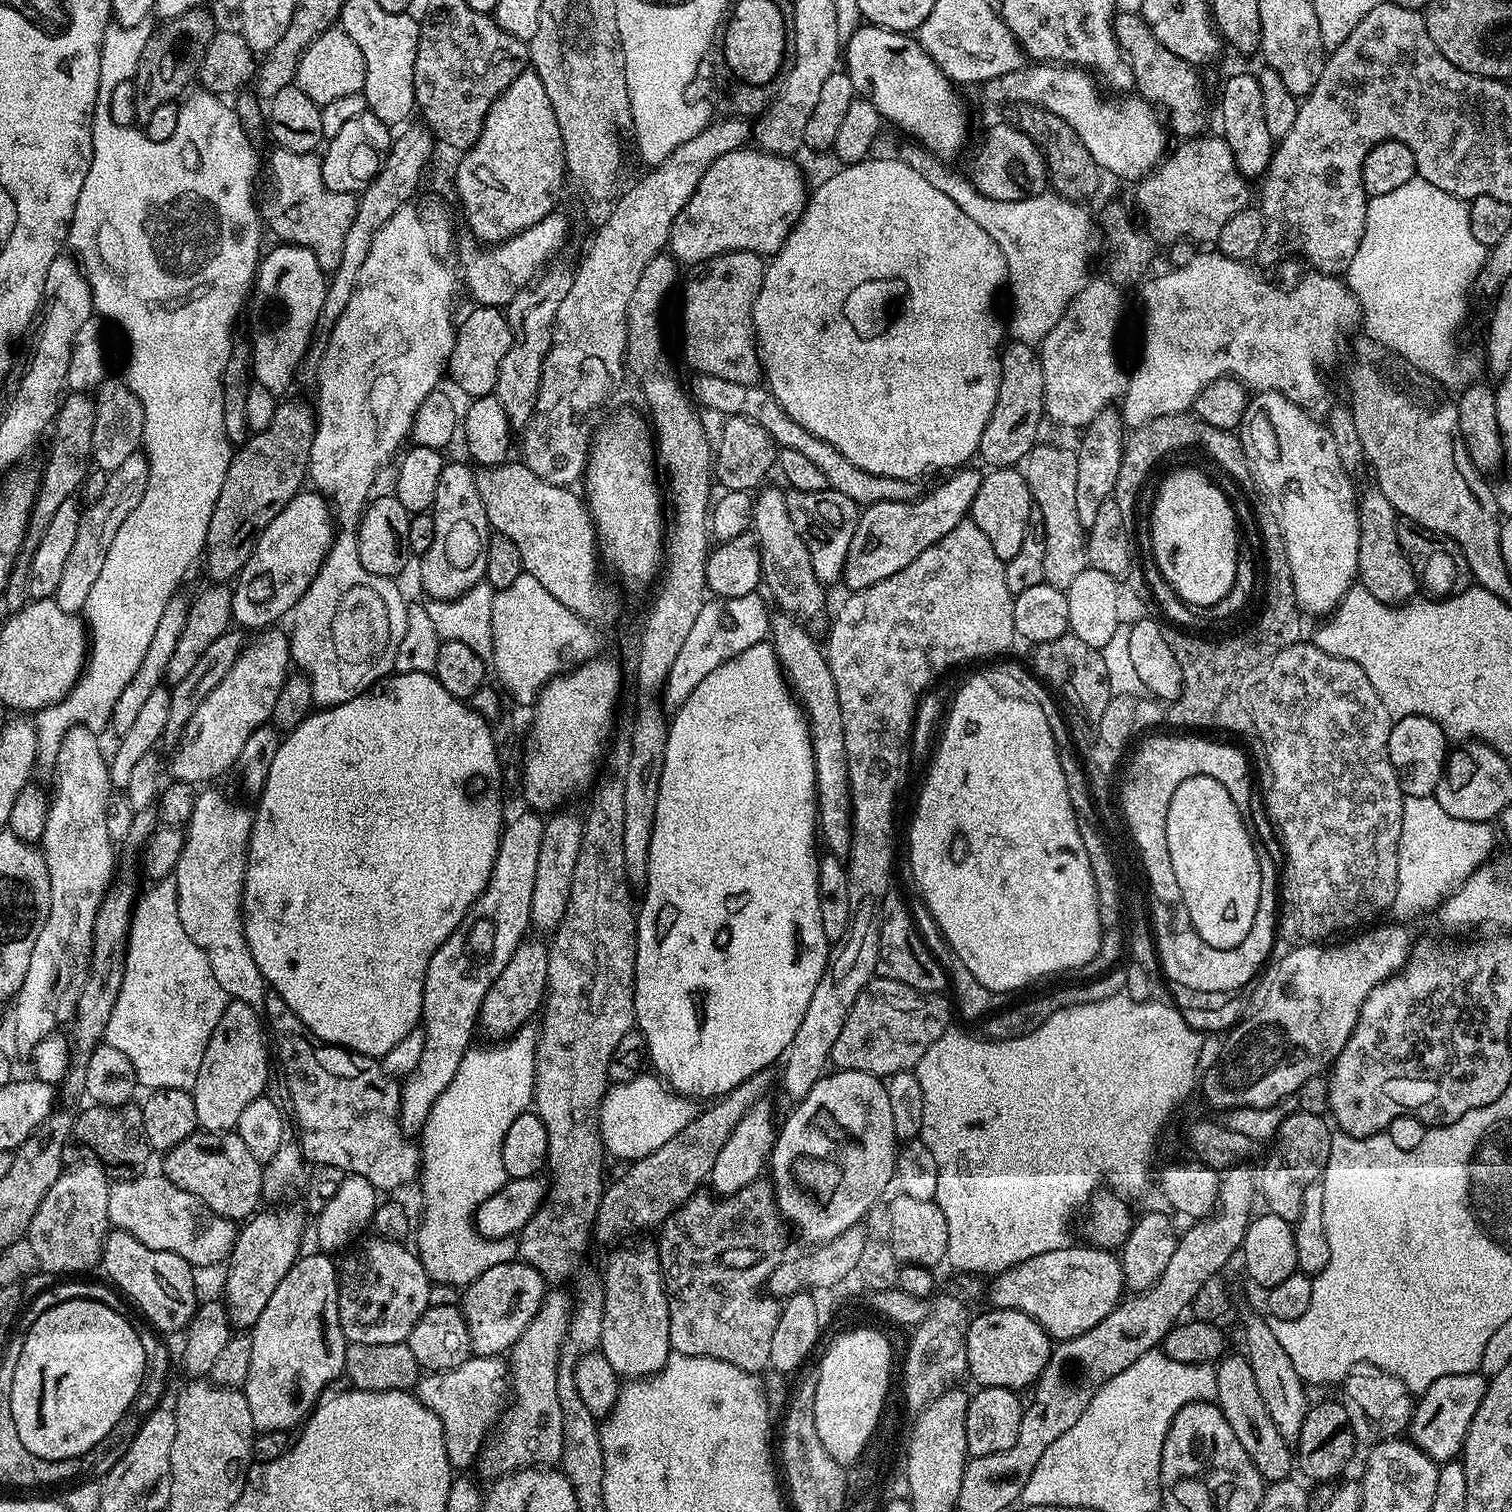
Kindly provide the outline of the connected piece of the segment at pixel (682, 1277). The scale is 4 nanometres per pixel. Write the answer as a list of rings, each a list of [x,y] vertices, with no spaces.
[[[767,1179],[755,1180],[750,1186],[738,1190],[732,1196],[717,1198],[715,1195],[697,1194],[688,1199],[682,1208],[677,1208],[659,1229],[660,1240],[660,1271],[664,1273],[664,1292],[668,1295],[668,1309],[670,1310],[670,1342],[672,1352],[681,1352],[687,1356],[705,1356],[722,1362],[730,1362],[730,1366],[736,1366],[738,1370],[747,1372],[763,1373],[763,1368],[770,1365],[770,1345],[774,1338],[774,1330],[778,1330],[778,1318],[780,1317],[781,1301],[771,1294],[760,1296],[760,1288],[767,1285],[772,1271],[785,1259],[784,1253],[784,1228],[786,1221],[780,1214],[780,1208],[776,1205],[776,1193],[773,1185]]]

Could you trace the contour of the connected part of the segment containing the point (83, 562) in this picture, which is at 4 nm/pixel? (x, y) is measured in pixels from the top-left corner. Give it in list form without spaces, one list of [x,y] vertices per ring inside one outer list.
[[[137,450],[118,465],[118,470],[108,473],[106,490],[102,496],[83,509],[78,535],[74,538],[74,547],[66,558],[66,566],[54,597],[62,610],[83,613],[86,598],[90,598],[90,589],[106,562],[106,550],[110,550],[110,542],[114,542],[114,534],[118,534],[118,526],[122,526],[122,522],[130,518],[130,510],[134,510],[134,506],[142,502],[142,494],[146,494],[147,476],[148,458],[143,451]]]

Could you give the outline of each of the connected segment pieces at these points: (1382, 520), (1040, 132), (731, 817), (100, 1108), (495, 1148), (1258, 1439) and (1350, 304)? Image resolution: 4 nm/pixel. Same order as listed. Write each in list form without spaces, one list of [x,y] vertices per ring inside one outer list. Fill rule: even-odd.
[[[1369,486],[1358,496],[1358,511],[1360,514],[1360,545],[1358,546],[1359,587],[1370,590],[1374,598],[1383,604],[1393,606],[1403,605],[1413,599],[1416,592],[1417,569],[1406,558],[1402,546],[1398,546],[1398,513],[1390,498],[1382,494],[1382,490]]]
[[[1017,104],[1014,112],[1016,127],[1022,130],[1022,134],[1026,134],[1026,138],[1035,142],[1044,155],[1050,188],[1055,195],[1084,202],[1087,201],[1087,196],[1092,196],[1099,190],[1102,169],[1094,162],[1090,150],[1082,146],[1082,138],[1078,138],[1078,134],[1074,134],[1074,130],[1070,130],[1070,126],[1066,126],[1066,122],[1062,122],[1058,114],[1052,114],[1050,110],[1038,108],[1034,104]]]
[[[765,642],[765,643],[762,643],[762,644],[755,644],[755,645],[754,645],[754,646],[750,646],[750,647],[749,647],[749,648],[747,648],[747,649],[746,649],[746,650],[742,650],[742,651],[741,651],[741,652],[740,652],[740,653],[739,653],[739,654],[738,654],[738,655],[736,655],[736,656],[735,656],[735,657],[734,657],[734,658],[730,658],[730,659],[729,659],[729,660],[727,660],[727,661],[726,661],[726,662],[725,662],[725,663],[724,663],[724,664],[723,664],[723,665],[722,665],[722,666],[718,666],[718,670],[713,670],[713,671],[712,671],[712,672],[711,672],[711,674],[706,674],[706,678],[702,678],[702,682],[698,682],[698,686],[697,686],[697,688],[695,688],[695,689],[694,689],[694,694],[690,694],[690,698],[686,698],[686,702],[685,702],[685,703],[684,703],[684,704],[682,704],[682,705],[679,705],[679,707],[677,707],[677,708],[676,708],[676,709],[675,709],[675,712],[676,712],[676,717],[674,717],[674,718],[673,718],[673,717],[671,717],[671,720],[670,720],[670,723],[669,723],[669,725],[668,725],[668,741],[667,741],[667,742],[666,742],[666,758],[665,758],[665,759],[664,759],[664,765],[663,765],[663,766],[662,766],[662,786],[661,786],[661,787],[660,787],[660,789],[659,789],[659,790],[658,790],[658,806],[657,806],[657,807],[656,807],[656,817],[655,817],[655,818],[654,818],[654,834],[653,834],[653,835],[652,835],[652,837],[651,837],[651,838],[650,838],[650,858],[649,858],[649,859],[648,859],[648,882],[647,882],[647,884],[645,884],[645,885],[643,885],[643,888],[642,888],[642,892],[644,892],[644,901],[642,901],[642,902],[641,902],[641,904],[640,904],[640,906],[639,906],[639,904],[638,904],[638,915],[637,915],[637,916],[636,916],[636,938],[637,938],[637,944],[636,944],[636,983],[635,983],[635,989],[636,989],[636,997],[635,997],[635,998],[634,998],[634,1006],[635,1006],[635,1007],[636,1007],[636,1015],[635,1015],[635,1027],[636,1027],[636,1028],[637,1028],[637,1029],[638,1029],[638,1030],[639,1030],[639,1031],[640,1031],[640,1032],[641,1032],[641,1033],[642,1033],[642,1035],[643,1035],[643,1036],[644,1036],[644,1041],[645,1041],[645,1042],[646,1042],[646,1046],[647,1046],[647,1047],[648,1047],[648,1059],[649,1059],[649,1061],[650,1061],[650,1064],[651,1064],[651,1067],[653,1067],[653,1066],[654,1066],[654,1067],[656,1067],[656,1068],[653,1068],[653,1069],[654,1069],[654,1072],[655,1072],[655,1075],[657,1075],[657,1076],[659,1076],[659,1077],[660,1077],[660,1079],[661,1079],[661,1080],[663,1080],[663,1081],[664,1081],[664,1083],[665,1083],[665,1085],[667,1085],[667,1087],[669,1087],[669,1088],[671,1088],[671,1089],[672,1089],[672,1091],[674,1091],[674,1092],[678,1092],[678,1093],[680,1093],[680,1095],[681,1095],[681,1096],[683,1096],[683,1097],[685,1097],[685,1098],[697,1098],[697,1097],[696,1097],[696,1096],[712,1096],[712,1097],[708,1097],[708,1098],[719,1098],[719,1097],[722,1097],[722,1096],[725,1096],[725,1095],[726,1095],[726,1093],[727,1093],[727,1092],[729,1092],[729,1091],[730,1091],[730,1090],[734,1090],[734,1089],[735,1089],[735,1088],[736,1088],[736,1087],[738,1087],[738,1086],[739,1086],[739,1084],[741,1084],[741,1083],[742,1083],[742,1082],[746,1082],[746,1078],[750,1078],[750,1077],[751,1077],[751,1076],[752,1076],[752,1075],[753,1075],[753,1074],[755,1074],[755,1072],[757,1072],[757,1071],[758,1071],[758,1070],[762,1070],[762,1069],[763,1069],[763,1068],[771,1068],[771,1067],[773,1067],[773,1065],[775,1065],[775,1064],[776,1064],[776,1063],[777,1063],[777,1061],[779,1061],[779,1060],[780,1060],[780,1059],[781,1059],[781,1057],[783,1057],[783,1056],[784,1056],[784,1055],[785,1055],[785,1053],[787,1053],[787,1050],[788,1050],[788,1047],[789,1047],[789,1046],[790,1046],[790,1045],[791,1045],[791,1044],[792,1044],[792,1039],[793,1039],[793,1038],[794,1038],[794,1034],[798,1034],[798,1026],[802,1026],[802,1014],[806,1014],[806,1006],[810,1006],[810,998],[814,998],[814,989],[815,989],[815,988],[816,988],[816,987],[818,987],[818,982],[819,982],[819,981],[820,981],[820,980],[821,980],[821,978],[822,978],[822,977],[824,977],[824,973],[825,973],[825,972],[827,972],[827,971],[828,971],[828,953],[829,953],[829,951],[830,951],[830,942],[829,942],[829,940],[828,940],[828,939],[827,939],[827,938],[826,938],[826,934],[825,934],[825,933],[824,933],[824,931],[823,931],[823,930],[822,930],[822,910],[818,910],[818,870],[819,870],[819,869],[820,869],[820,862],[819,862],[819,859],[818,859],[818,851],[817,851],[817,852],[816,852],[816,848],[815,848],[815,844],[818,844],[818,817],[817,817],[817,814],[816,814],[816,771],[815,771],[815,770],[814,770],[814,758],[813,758],[813,757],[812,757],[812,739],[811,739],[811,738],[810,738],[810,734],[809,734],[809,733],[808,733],[808,718],[807,718],[807,716],[805,716],[805,714],[804,714],[804,710],[803,710],[803,707],[801,707],[801,705],[800,705],[800,704],[799,704],[799,703],[798,703],[798,701],[797,701],[797,699],[796,699],[796,697],[795,697],[795,695],[794,695],[794,693],[793,693],[793,691],[792,691],[792,689],[791,689],[791,687],[790,687],[790,685],[789,685],[789,683],[788,683],[788,681],[787,681],[787,679],[786,679],[786,676],[785,676],[785,673],[784,673],[784,672],[783,672],[783,671],[782,671],[782,669],[781,669],[781,666],[780,666],[780,659],[778,659],[778,657],[777,657],[777,656],[776,656],[776,652],[775,652],[775,650],[773,650],[773,649],[772,649],[772,646],[771,646],[771,643],[768,643],[768,642]]]
[[[129,1102],[110,1106],[93,1103],[84,1113],[77,1115],[72,1122],[75,1143],[85,1144],[93,1152],[95,1159],[111,1170],[113,1181],[134,1180],[145,1175],[150,1149],[146,1130],[142,1122],[142,1107],[139,1103]],[[113,1168],[113,1169],[112,1169]]]
[[[525,1026],[520,1029],[519,1032],[507,1037],[503,1042],[497,1043],[500,1044],[497,1046],[497,1048],[479,1048],[479,1046],[473,1047],[468,1053],[464,1055],[462,1058],[462,1062],[458,1066],[458,1074],[454,1074],[454,1078],[450,1082],[450,1086],[446,1086],[446,1090],[442,1090],[442,1094],[439,1096],[439,1098],[434,1102],[434,1106],[430,1110],[430,1114],[428,1115],[428,1121],[424,1123],[424,1127],[422,1129],[422,1135],[424,1135],[424,1144],[421,1143],[419,1145],[420,1149],[420,1175],[418,1177],[418,1185],[420,1184],[420,1192],[422,1195],[424,1195],[424,1217],[421,1218],[420,1224],[418,1220],[418,1227],[415,1229],[414,1232],[414,1240],[416,1236],[416,1244],[414,1243],[415,1251],[418,1253],[420,1257],[420,1261],[422,1262],[422,1266],[424,1269],[428,1272],[428,1279],[429,1281],[435,1282],[437,1285],[440,1284],[460,1284],[459,1286],[467,1286],[472,1283],[472,1281],[477,1280],[479,1276],[482,1274],[486,1274],[486,1270],[490,1270],[490,1266],[498,1266],[499,1264],[510,1264],[513,1263],[517,1259],[517,1241],[515,1239],[509,1238],[507,1240],[485,1240],[483,1236],[480,1235],[479,1232],[476,1230],[476,1225],[474,1223],[474,1217],[476,1215],[476,1208],[478,1206],[482,1206],[482,1202],[486,1202],[486,1198],[490,1198],[490,1194],[494,1194],[497,1192],[499,1188],[501,1188],[502,1185],[504,1185],[507,1180],[509,1180],[508,1174],[506,1170],[503,1169],[502,1164],[502,1144],[503,1144],[503,1138],[506,1137],[506,1130],[510,1128],[510,1124],[514,1122],[516,1118],[518,1118],[521,1114],[523,1114],[526,1111],[529,1111],[530,1105],[533,1103],[533,1092],[535,1090],[535,1058],[536,1058],[536,1044],[537,1044],[537,1037],[538,1032],[537,1029],[534,1027],[532,1029],[532,1026]]]
[[[1225,1354],[1215,1365],[1216,1399],[1226,1422],[1230,1422],[1230,1430],[1234,1438],[1238,1438],[1240,1448],[1250,1454],[1250,1462],[1258,1470],[1265,1481],[1286,1480],[1294,1472],[1294,1448],[1282,1434],[1278,1434],[1278,1426],[1274,1426],[1274,1418],[1270,1418],[1270,1410],[1266,1410],[1266,1402],[1262,1402],[1262,1394],[1258,1391],[1258,1382],[1254,1382],[1254,1370],[1250,1366],[1247,1355],[1231,1356]]]
[[[1218,250],[1211,251],[1197,251],[1186,266],[1169,267],[1161,276],[1143,281],[1144,353],[1140,365],[1131,369],[1128,389],[1122,397],[1125,425],[1129,429],[1140,428],[1162,415],[1188,412],[1198,394],[1223,376],[1231,376],[1256,392],[1280,392],[1308,412],[1327,413],[1328,388],[1320,377],[1319,364],[1328,364],[1335,358],[1340,335],[1362,320],[1360,303],[1347,283],[1339,275],[1333,280],[1308,279],[1299,291],[1287,296],[1265,287],[1262,282],[1265,273],[1255,272],[1251,263],[1226,258]]]

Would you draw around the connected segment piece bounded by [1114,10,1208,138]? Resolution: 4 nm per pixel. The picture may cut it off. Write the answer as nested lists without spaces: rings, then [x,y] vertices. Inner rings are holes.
[[[1117,11],[1114,23],[1116,40],[1127,56],[1128,64],[1136,79],[1135,91],[1141,100],[1148,101],[1149,104],[1166,113],[1167,127],[1173,133],[1176,131],[1180,138],[1201,135],[1207,129],[1204,127],[1208,124],[1208,112],[1204,109],[1204,88],[1200,85],[1199,74],[1196,73],[1199,71],[1182,58],[1178,58],[1178,54],[1170,54],[1170,50],[1166,50],[1166,46],[1162,46],[1162,42],[1154,38],[1143,16],[1135,11],[1132,12]]]

